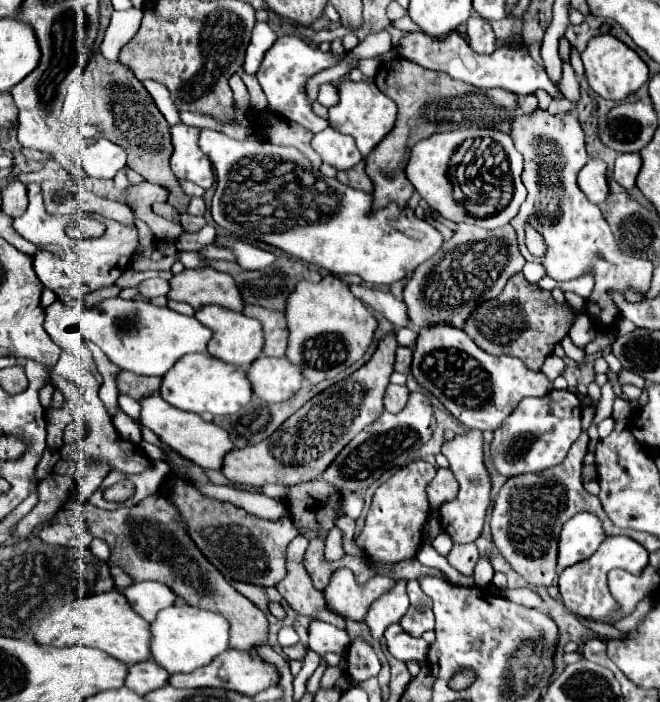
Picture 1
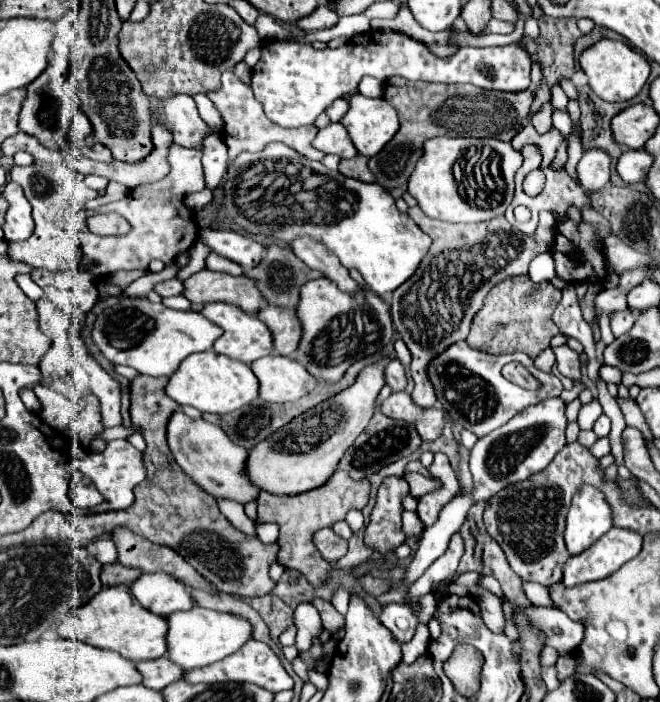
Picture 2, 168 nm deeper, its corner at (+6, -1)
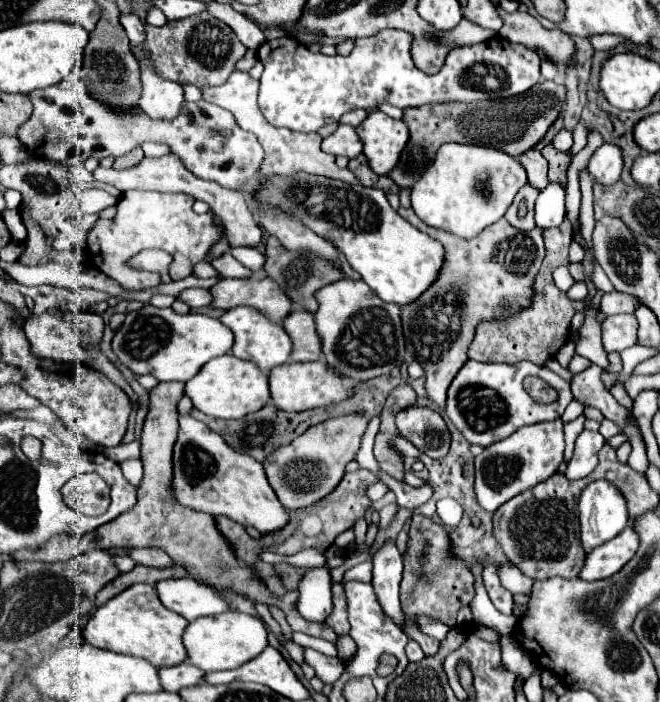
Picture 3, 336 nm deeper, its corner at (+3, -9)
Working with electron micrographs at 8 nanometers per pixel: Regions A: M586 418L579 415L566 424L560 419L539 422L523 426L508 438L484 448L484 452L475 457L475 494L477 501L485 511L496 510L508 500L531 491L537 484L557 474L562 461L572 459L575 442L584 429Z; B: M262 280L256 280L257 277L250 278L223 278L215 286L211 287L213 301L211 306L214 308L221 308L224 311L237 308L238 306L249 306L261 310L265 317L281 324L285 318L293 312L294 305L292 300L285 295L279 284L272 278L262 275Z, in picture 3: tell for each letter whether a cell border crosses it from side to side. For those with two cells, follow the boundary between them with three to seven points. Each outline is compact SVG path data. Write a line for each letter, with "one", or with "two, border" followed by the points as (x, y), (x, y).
A: two, border (563, 424), (564, 442), (563, 459)
B: one

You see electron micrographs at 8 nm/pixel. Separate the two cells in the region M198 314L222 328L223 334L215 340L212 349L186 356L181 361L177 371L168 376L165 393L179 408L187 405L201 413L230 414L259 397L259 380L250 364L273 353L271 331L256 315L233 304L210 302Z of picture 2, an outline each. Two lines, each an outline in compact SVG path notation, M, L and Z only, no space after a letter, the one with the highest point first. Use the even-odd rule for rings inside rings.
M223 302L205 304L198 314L203 315L204 318L222 328L223 334L215 340L212 346L215 353L249 365L255 362L255 360L273 353L271 331L261 320L257 319L256 315L248 314L248 312L241 310L238 306Z
M213 349L194 353L181 361L177 371L169 377L165 393L179 408L191 406L201 413L224 415L235 412L259 397L259 380L249 364L215 353Z

